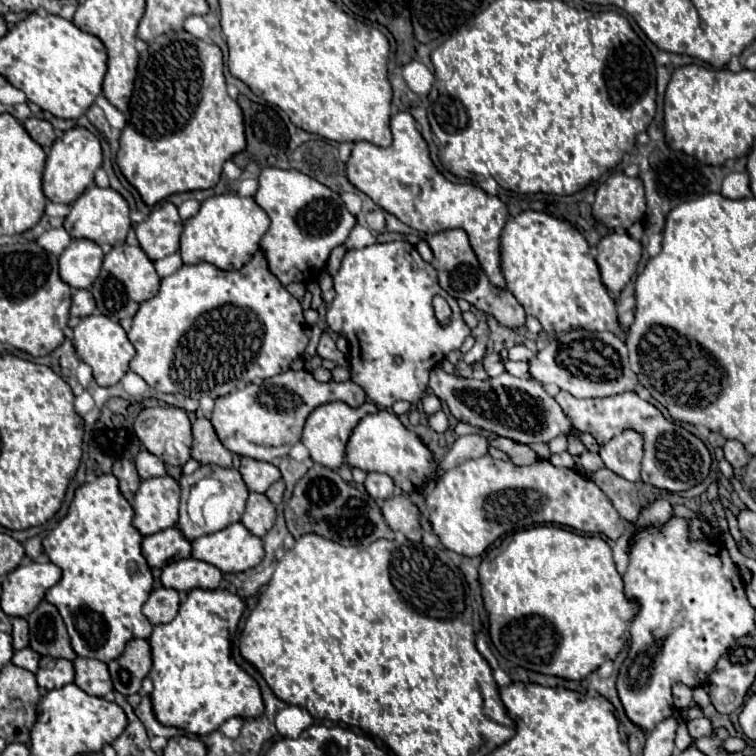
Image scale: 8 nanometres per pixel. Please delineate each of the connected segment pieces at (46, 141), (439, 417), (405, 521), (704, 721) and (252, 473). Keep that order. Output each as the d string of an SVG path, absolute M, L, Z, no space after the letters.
M30 117L24 121L24 129L30 133L30 137L40 143L44 147L44 151L50 149L50 145L54 143L56 135L54 135L54 127L46 121L46 119L38 119L38 117Z
M442 411L440 413L434 413L434 415L428 415L426 419L428 419L428 425L434 431L438 431L438 433L444 433L450 427L450 423L448 423L448 419L446 419L446 415Z
M396 493L394 497L386 499L382 507L386 523L394 531L402 531L410 541L420 543L422 541L422 525L420 525L420 511L418 507L404 495Z
M700 717L700 719L694 719L688 723L688 731L694 739L698 737L704 737L704 735L710 735L712 733L712 721L708 717Z
M242 457L240 473L242 473L248 489L250 491L256 491L256 493L266 493L266 489L274 481L278 481L282 477L280 475L280 469L274 467L272 463L256 461L256 459L250 459L250 457Z

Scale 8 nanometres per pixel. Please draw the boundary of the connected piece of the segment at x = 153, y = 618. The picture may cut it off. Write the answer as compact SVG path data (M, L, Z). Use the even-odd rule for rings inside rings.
M160 587L160 589L154 589L148 601L144 603L144 615L150 619L152 625L168 623L176 617L178 605L180 605L180 593L176 589Z

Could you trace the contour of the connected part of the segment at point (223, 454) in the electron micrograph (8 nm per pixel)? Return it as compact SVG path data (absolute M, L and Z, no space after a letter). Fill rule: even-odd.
M200 417L192 423L194 431L194 445L192 445L192 459L200 461L202 465L216 463L222 467L232 467L232 453L220 443L210 419Z

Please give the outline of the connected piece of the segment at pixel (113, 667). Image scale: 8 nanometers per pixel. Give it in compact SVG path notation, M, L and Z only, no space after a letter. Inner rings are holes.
M132 639L122 657L108 663L110 677L114 681L114 689L128 697L140 691L142 681L148 677L152 669L152 653L150 643L144 639Z

